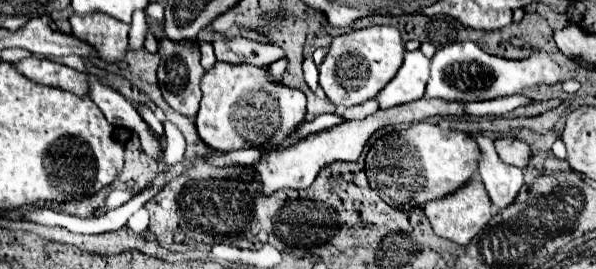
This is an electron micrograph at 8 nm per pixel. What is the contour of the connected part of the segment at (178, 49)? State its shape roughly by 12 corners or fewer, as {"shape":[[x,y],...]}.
{"shape":[[147,17],[159,37],[157,71],[165,101],[195,117],[201,103],[199,47],[171,43],[165,23]]}

